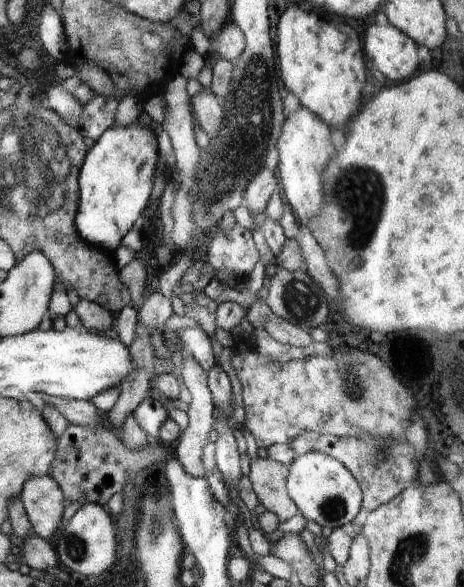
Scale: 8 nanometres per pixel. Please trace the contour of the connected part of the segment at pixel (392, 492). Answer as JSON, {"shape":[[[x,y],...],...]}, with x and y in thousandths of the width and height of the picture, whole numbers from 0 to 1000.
{"shape":[[[679,734],[649,738],[627,756],[642,775],[670,768],[707,773],[724,780],[752,804],[780,831],[778,872],[795,876],[823,859],[847,852],[901,814],[905,790],[897,779],[894,761],[875,748],[851,744],[806,744],[804,741],[774,741],[767,744],[724,744],[698,741]]]}

